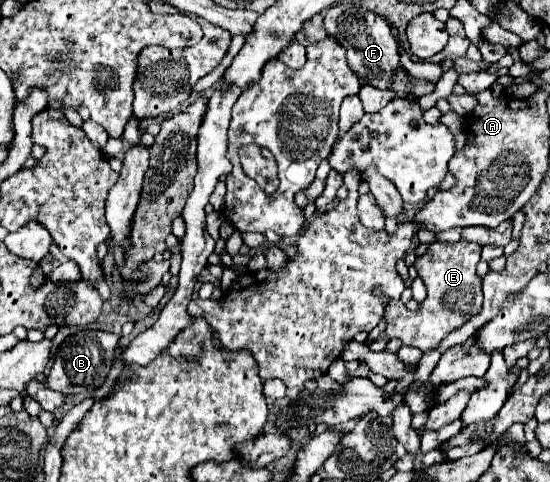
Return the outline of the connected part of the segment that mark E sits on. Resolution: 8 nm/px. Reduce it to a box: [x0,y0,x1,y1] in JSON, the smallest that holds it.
[384,239,482,353]

